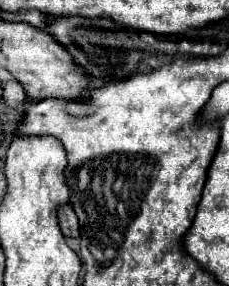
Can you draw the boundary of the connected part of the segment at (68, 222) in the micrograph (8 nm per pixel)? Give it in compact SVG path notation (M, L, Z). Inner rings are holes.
M61 205L57 215L59 215L59 225L61 225L63 235L79 237L79 223L77 223L77 215L71 209L71 205Z

